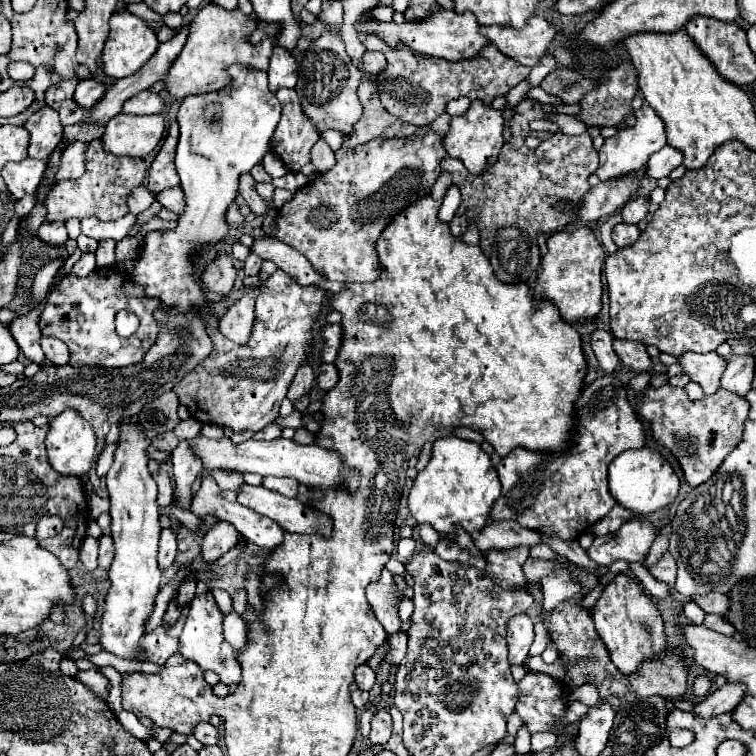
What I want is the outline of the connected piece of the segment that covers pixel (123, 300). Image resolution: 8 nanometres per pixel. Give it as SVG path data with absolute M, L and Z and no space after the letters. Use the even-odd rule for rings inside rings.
M102 267L86 277L64 277L60 287L48 295L46 309L40 317L40 329L42 335L56 337L68 345L72 367L82 367L86 363L98 363L100 367L128 367L140 363L146 351L156 343L160 329L154 311L158 309L166 309L166 305L156 297L146 297L142 287L130 281L128 271L124 273L118 267ZM74 303L78 303L76 309L72 307ZM122 309L132 311L140 319L138 331L128 339L120 337L114 327L114 317Z

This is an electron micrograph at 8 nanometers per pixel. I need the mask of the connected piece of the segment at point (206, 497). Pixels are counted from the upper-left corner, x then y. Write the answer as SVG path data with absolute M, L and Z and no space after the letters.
M210 477L202 479L200 491L192 497L192 507L190 507L190 511L192 511L194 515L198 515L198 517L216 517L218 521L226 521L226 523L234 525L236 531L238 531L244 539L248 539L250 543L254 543L254 545L258 545L258 547L262 547L262 549L274 549L278 543L282 543L282 533L284 533L284 531L282 531L282 527L280 527L278 523L270 521L268 517L262 517L262 515L254 513L252 509L248 509L248 507L244 507L244 505L238 505L236 501L224 499L224 497L220 495L220 487L218 487Z

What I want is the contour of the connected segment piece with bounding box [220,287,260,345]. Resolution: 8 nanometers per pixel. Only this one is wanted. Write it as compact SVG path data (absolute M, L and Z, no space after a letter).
M254 287L250 293L242 295L220 319L220 333L242 345L248 341L254 321L254 301L260 293L260 287Z

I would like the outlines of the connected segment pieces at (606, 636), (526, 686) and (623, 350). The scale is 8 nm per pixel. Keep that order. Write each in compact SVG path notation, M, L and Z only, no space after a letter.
M618 573L608 585L604 585L602 595L592 607L592 619L600 639L608 647L612 663L622 673L636 673L642 661L654 659L654 653L666 647L660 611L656 603L640 589L638 581L634 581L634 577L630 575Z
M528 671L518 685L520 697L516 713L522 717L524 725L530 733L552 731L550 723L566 713L566 705L562 701L564 683L550 675Z
M614 337L614 351L620 357L620 361L636 373L640 373L652 365L652 361L646 353L646 347L640 341L626 341L626 339Z

